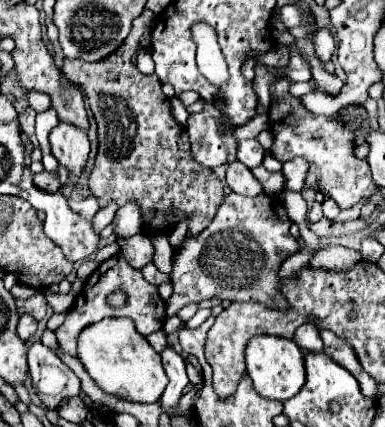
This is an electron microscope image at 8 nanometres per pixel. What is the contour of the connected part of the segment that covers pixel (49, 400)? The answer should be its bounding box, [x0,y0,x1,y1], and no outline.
[29,342,81,410]

